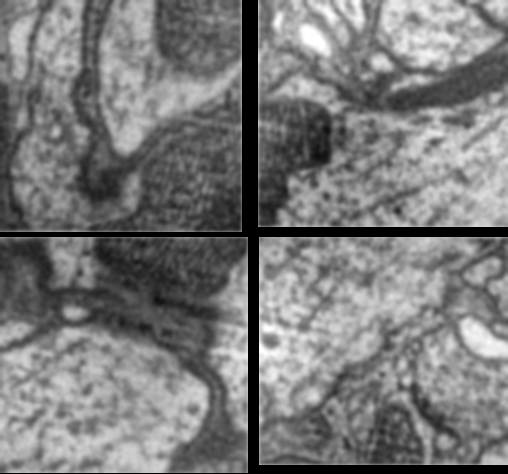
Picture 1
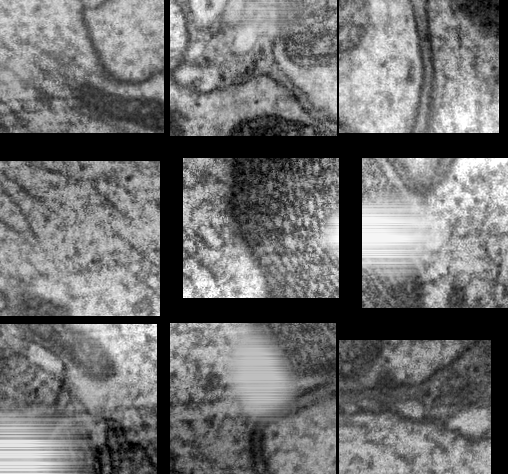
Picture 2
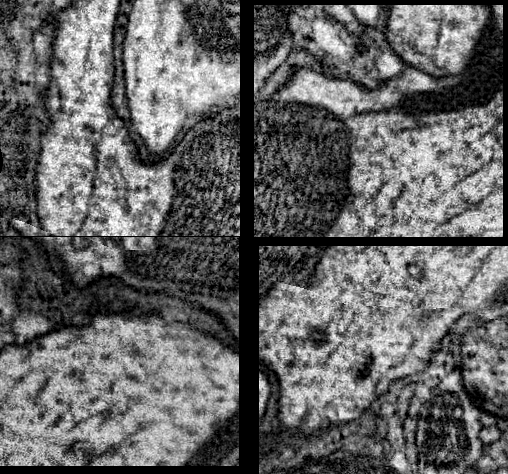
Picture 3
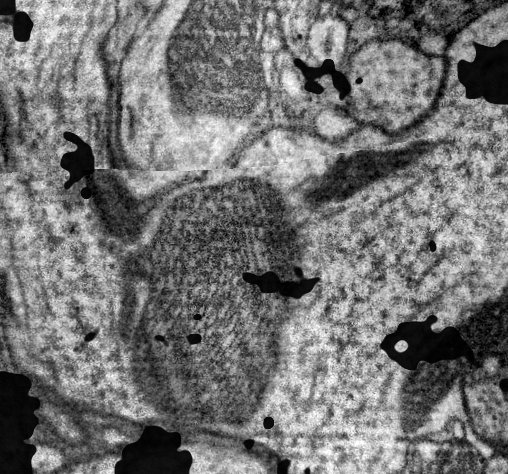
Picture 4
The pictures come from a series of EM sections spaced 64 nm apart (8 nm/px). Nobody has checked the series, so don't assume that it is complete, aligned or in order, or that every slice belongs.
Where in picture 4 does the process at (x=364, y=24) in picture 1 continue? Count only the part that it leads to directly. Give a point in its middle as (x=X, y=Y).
(x=327, y=38)

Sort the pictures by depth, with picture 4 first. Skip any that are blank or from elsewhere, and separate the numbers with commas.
4, 2, 3, 1

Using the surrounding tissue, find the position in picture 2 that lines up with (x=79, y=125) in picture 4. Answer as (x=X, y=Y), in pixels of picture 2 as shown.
(x=456, y=48)

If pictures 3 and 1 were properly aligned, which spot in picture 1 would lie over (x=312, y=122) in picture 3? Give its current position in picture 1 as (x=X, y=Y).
(x=291, y=114)

